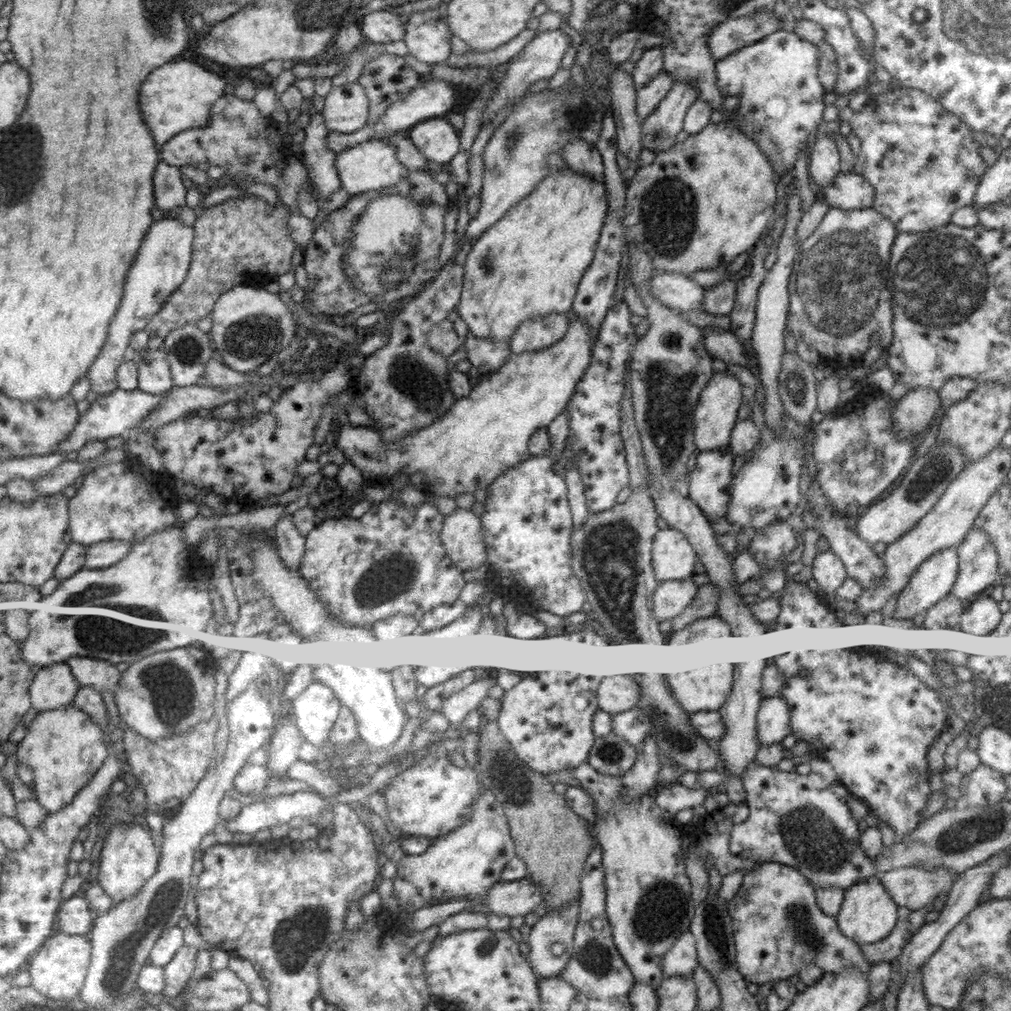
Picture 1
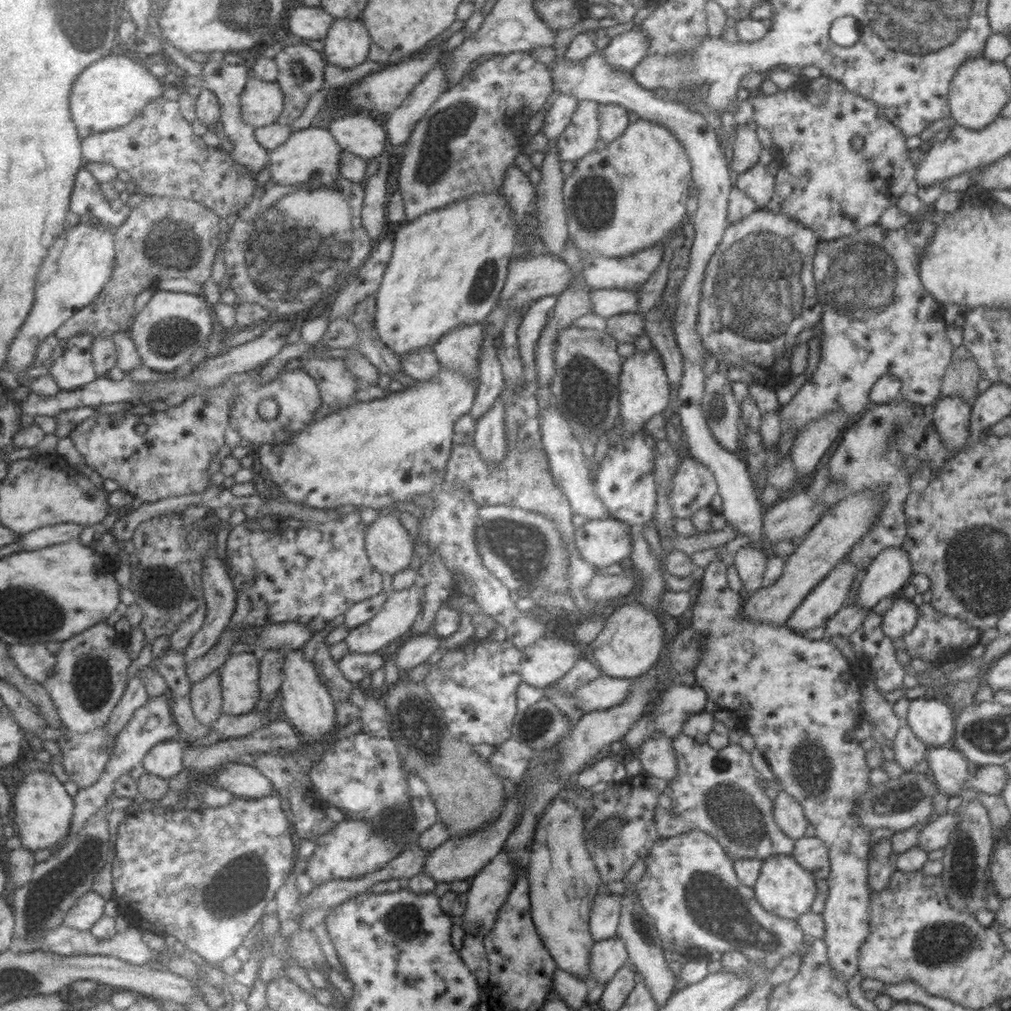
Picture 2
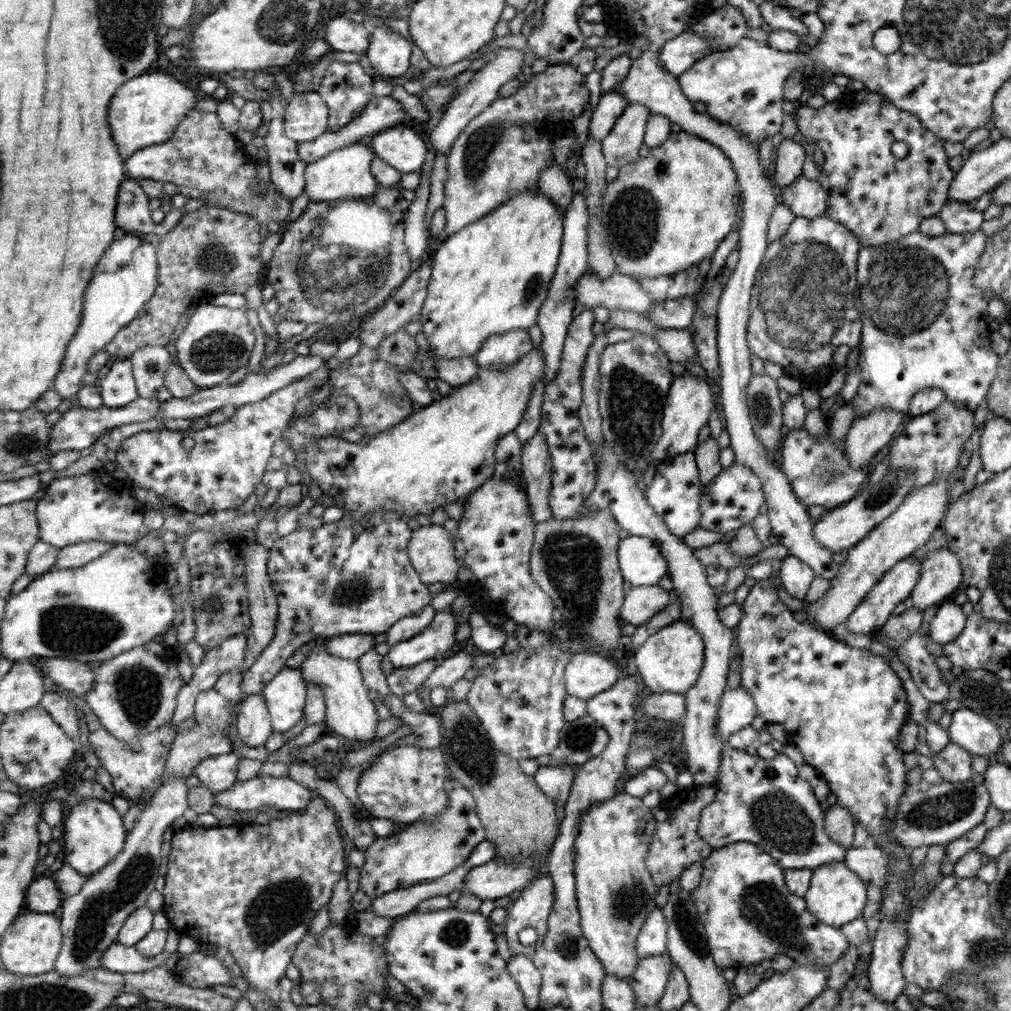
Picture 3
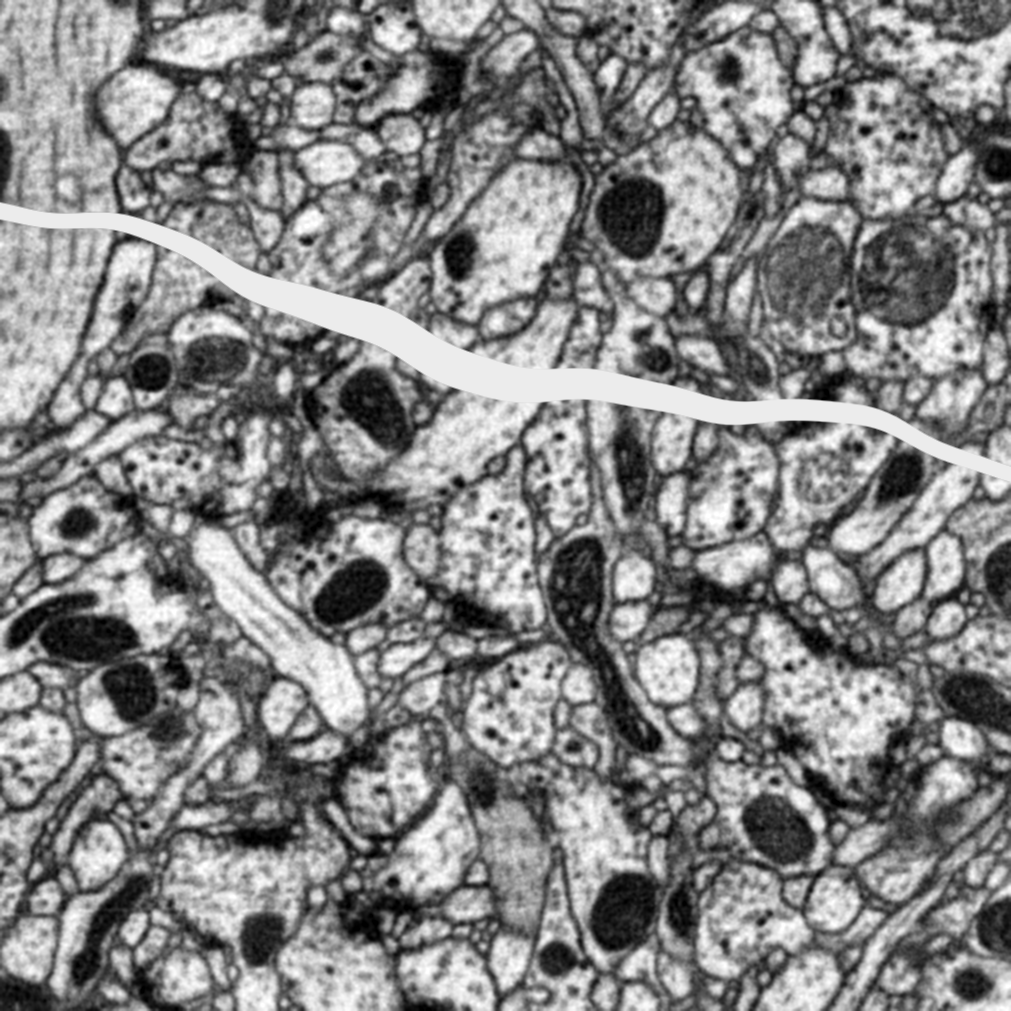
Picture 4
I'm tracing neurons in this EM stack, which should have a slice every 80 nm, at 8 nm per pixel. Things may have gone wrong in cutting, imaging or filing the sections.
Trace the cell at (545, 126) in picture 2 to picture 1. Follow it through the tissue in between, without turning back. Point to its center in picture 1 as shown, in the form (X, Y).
(647, 99)

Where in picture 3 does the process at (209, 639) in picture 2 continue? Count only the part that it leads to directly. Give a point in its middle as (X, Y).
(265, 608)

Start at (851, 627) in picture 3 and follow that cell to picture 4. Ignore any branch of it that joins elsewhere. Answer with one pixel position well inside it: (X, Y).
(900, 584)

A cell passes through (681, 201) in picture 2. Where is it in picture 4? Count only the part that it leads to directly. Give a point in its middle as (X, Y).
(659, 212)

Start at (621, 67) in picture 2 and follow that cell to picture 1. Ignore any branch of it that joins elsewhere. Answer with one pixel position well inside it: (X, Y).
(735, 33)

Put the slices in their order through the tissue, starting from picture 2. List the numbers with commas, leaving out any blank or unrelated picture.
2, 3, 1, 4

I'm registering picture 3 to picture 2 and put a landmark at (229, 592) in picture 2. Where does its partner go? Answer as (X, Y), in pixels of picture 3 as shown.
(276, 608)

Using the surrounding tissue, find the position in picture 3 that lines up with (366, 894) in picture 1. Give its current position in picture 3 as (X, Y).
(335, 875)

